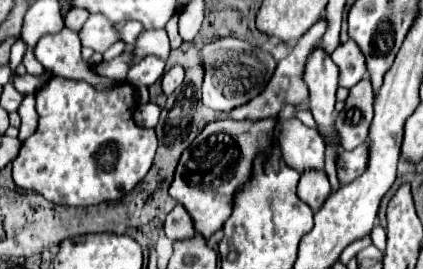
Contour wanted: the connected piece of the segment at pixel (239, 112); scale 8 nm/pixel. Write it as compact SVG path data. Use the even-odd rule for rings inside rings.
M324 19L318 21L298 43L296 47L292 49L292 53L288 57L284 57L282 61L278 61L278 67L276 67L276 73L272 75L272 81L266 85L264 93L260 93L258 97L254 97L250 103L242 105L242 107L236 107L230 111L230 117L232 119L250 119L250 121L258 121L258 119L266 119L266 117L278 117L278 111L288 105L288 103L294 103L294 105L300 105L304 99L308 99L308 87L304 83L304 67L306 67L306 59L310 55L310 49L316 45L316 41L320 41L320 37L324 35Z

